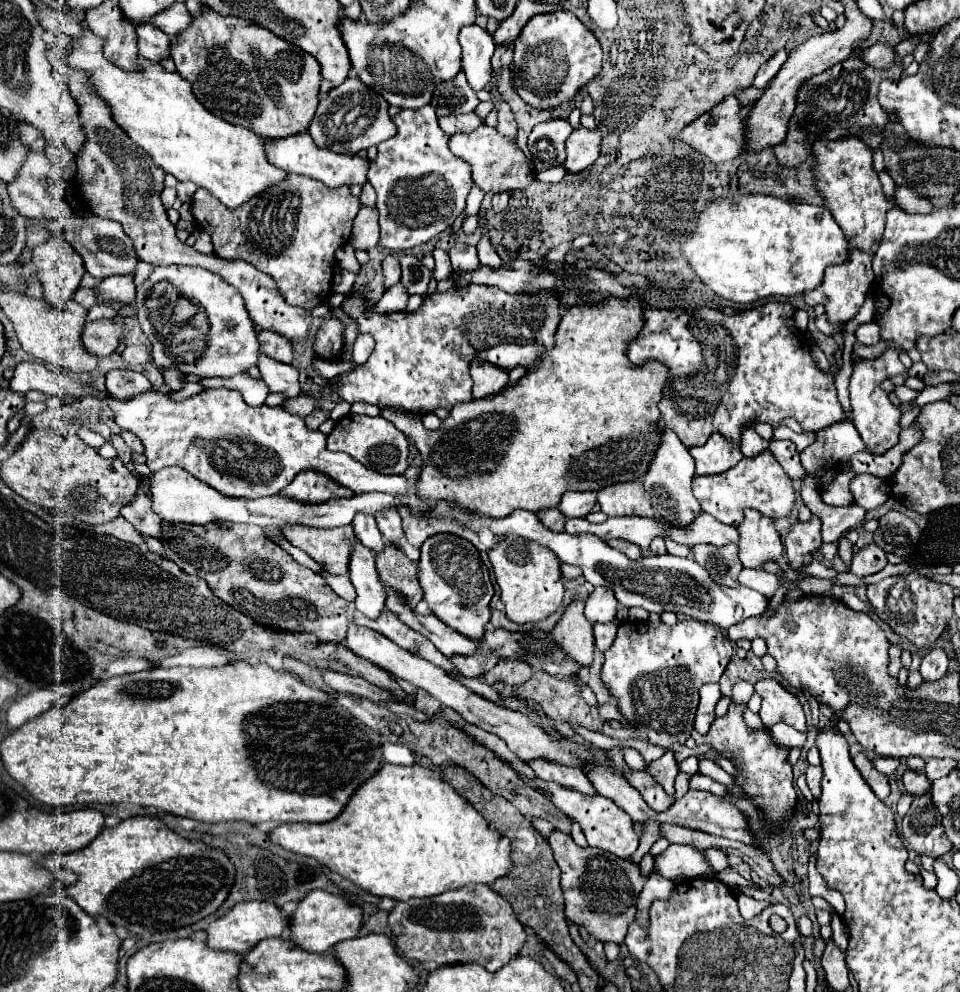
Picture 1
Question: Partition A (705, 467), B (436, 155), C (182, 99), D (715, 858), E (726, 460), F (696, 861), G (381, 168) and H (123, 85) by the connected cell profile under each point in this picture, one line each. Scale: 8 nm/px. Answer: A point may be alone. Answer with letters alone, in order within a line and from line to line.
A E
B G
C H
D
F

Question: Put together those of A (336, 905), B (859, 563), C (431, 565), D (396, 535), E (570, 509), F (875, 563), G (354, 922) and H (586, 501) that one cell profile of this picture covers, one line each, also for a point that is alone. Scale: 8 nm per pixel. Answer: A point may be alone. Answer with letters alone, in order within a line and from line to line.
A G
B F
C
D
E H

